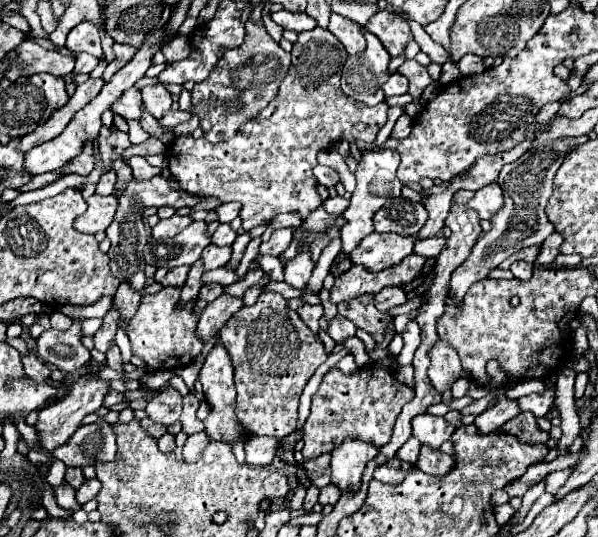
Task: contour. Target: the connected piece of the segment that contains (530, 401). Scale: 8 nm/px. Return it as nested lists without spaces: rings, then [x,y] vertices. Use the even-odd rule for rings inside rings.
[[[555,375],[543,379],[545,385],[547,385],[547,391],[545,393],[531,393],[527,397],[521,397],[517,403],[519,403],[519,409],[521,411],[531,411],[535,417],[545,417],[545,413],[549,413],[549,409],[553,407],[553,397],[555,397]]]

